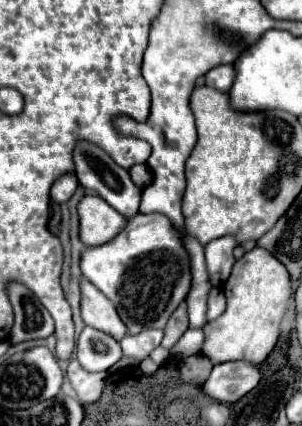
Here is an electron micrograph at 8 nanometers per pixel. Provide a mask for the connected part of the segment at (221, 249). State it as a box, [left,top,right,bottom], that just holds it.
[204,236,236,286]

